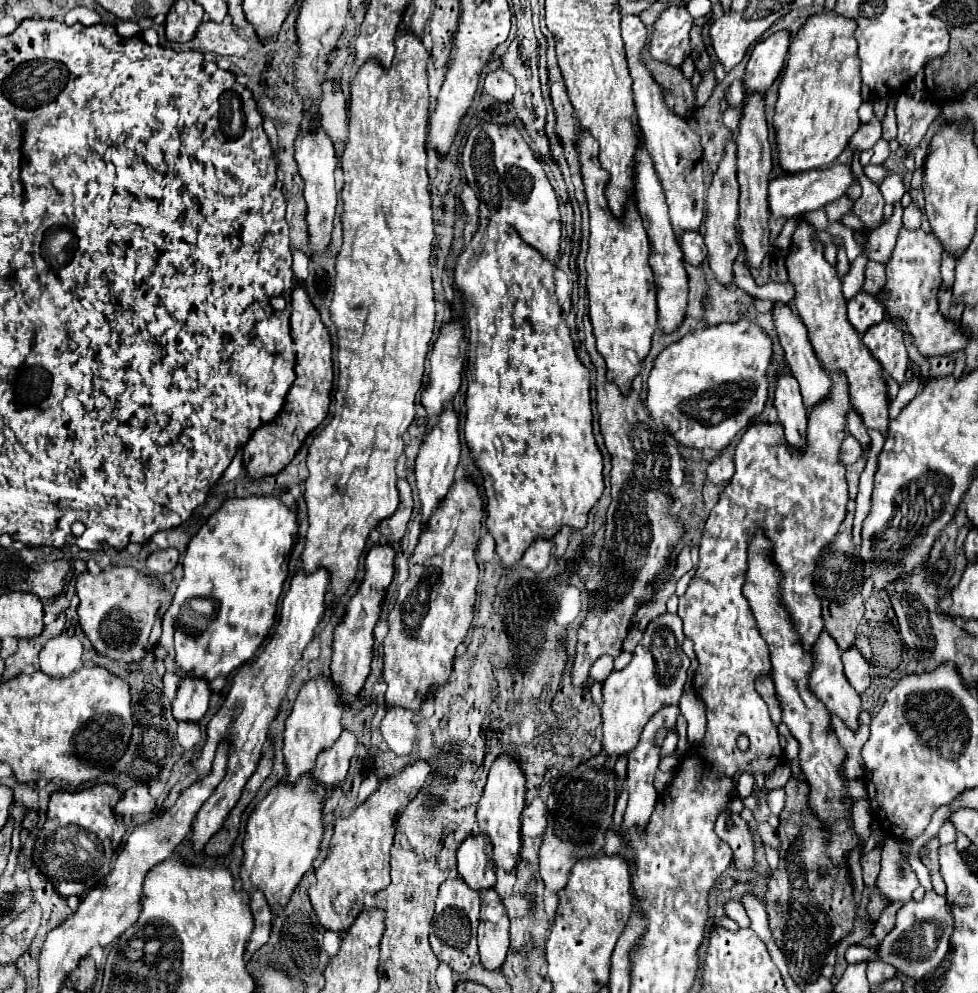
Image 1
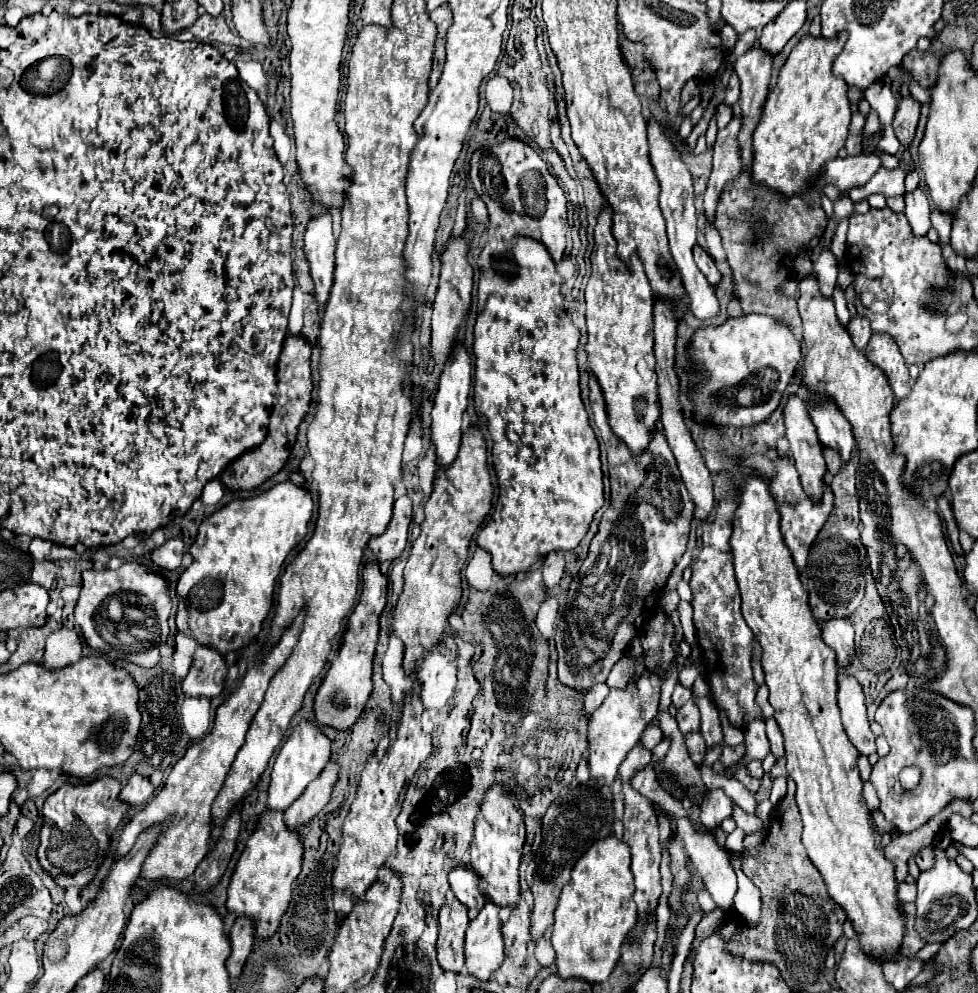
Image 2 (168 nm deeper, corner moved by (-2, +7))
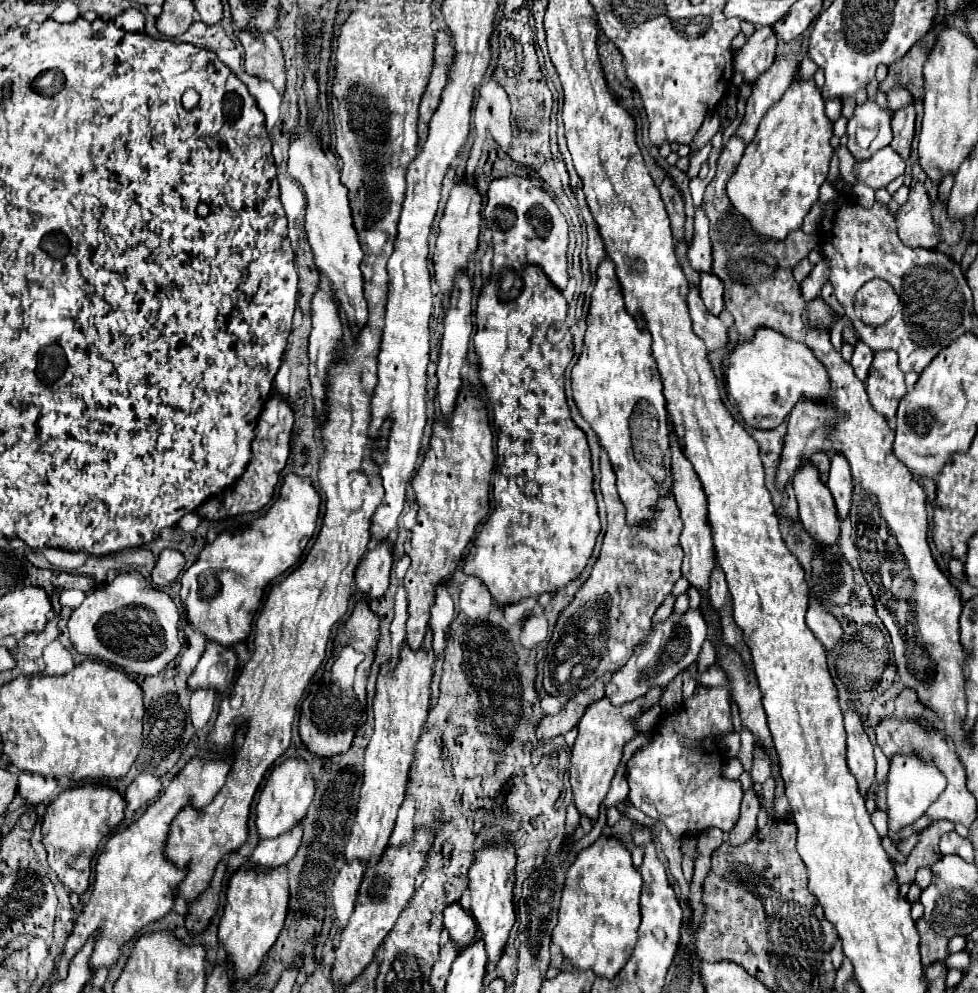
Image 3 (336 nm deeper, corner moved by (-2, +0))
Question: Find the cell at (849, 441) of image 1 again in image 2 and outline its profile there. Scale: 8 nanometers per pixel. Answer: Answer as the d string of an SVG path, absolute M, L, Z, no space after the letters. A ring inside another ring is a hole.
M823 448L823 456L825 456L825 462L827 462L829 474L835 476L841 470L841 456L831 448Z

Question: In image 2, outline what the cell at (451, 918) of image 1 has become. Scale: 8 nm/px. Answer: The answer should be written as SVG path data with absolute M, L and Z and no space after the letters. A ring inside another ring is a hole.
M453 900L453 904L445 904L439 914L439 966L443 970L459 974L463 970L463 940L469 918L467 908Z

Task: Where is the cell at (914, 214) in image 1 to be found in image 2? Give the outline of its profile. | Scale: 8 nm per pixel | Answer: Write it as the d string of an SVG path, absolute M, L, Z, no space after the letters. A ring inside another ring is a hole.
M917 188L905 194L905 216L915 236L925 236L929 232L931 228L929 214L931 214L931 204L925 188Z

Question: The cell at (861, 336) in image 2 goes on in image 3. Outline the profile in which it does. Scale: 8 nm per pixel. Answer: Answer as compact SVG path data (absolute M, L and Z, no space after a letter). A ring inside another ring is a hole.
M859 341L859 343L855 345L851 365L853 365L855 375L857 375L861 381L865 381L865 379L867 379L867 371L869 371L871 361L873 361L873 349L871 349L871 347L867 347L863 341Z

